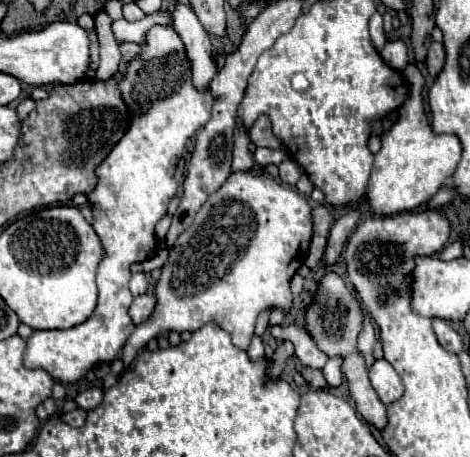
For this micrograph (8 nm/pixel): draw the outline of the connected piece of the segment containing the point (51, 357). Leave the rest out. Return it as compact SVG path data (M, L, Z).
M154 26L146 34L140 56L128 62L124 78L118 82L118 92L130 108L130 124L122 140L96 168L98 184L88 194L94 216L92 226L104 250L96 272L98 306L80 326L68 330L36 330L26 340L26 368L42 368L54 382L78 382L98 362L112 362L134 330L128 316L128 306L132 304L128 290L130 266L156 254L158 240L154 226L168 212L168 202L178 190L174 180L176 164L184 154L186 142L210 120L214 104L210 90L194 88L188 62L178 32L172 26Z

